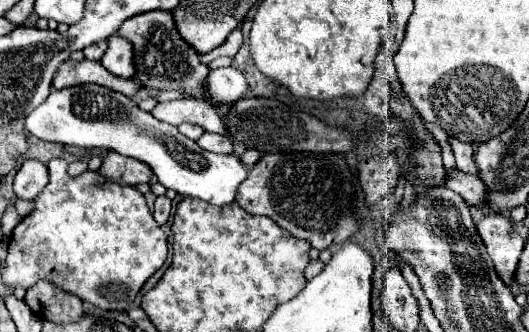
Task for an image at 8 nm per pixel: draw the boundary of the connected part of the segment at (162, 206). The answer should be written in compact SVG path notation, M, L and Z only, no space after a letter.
M158 196L156 198L156 210L154 210L154 218L158 224L166 224L168 216L170 216L170 210L172 210L172 204L170 204L170 198L168 196Z

